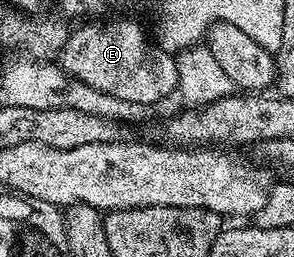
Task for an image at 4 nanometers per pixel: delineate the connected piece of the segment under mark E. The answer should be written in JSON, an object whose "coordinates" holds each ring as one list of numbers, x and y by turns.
{"coordinates":[[129,20,126,24,109,24,106,28,96,28,96,23,85,22,82,28,73,28,70,31,67,42,61,47,59,53,59,64,65,72,75,80,81,80,87,86,99,90,103,94,111,94,123,102,135,102,152,106,160,100,165,100,174,95,177,90,177,61,175,56,169,52,164,52,160,46,154,42,136,24]]}

